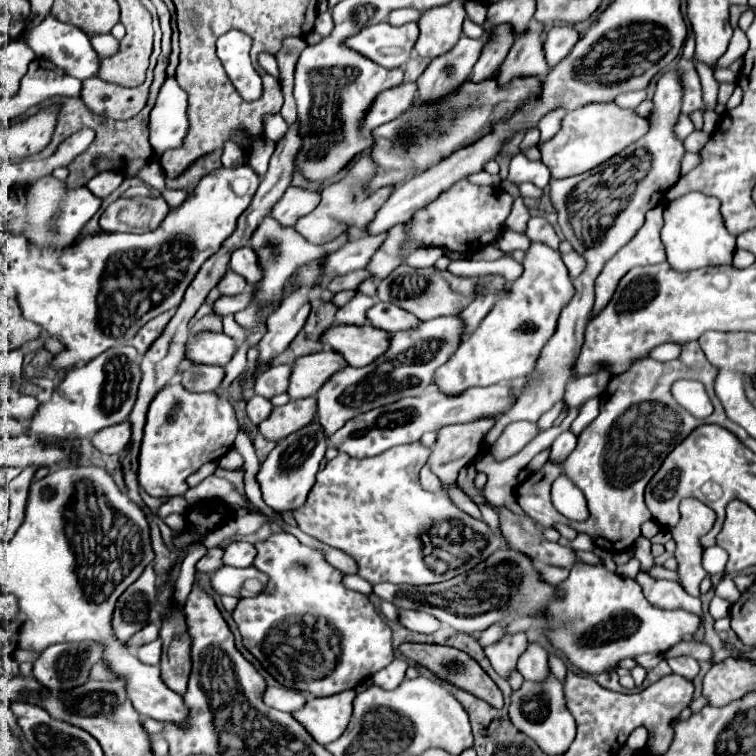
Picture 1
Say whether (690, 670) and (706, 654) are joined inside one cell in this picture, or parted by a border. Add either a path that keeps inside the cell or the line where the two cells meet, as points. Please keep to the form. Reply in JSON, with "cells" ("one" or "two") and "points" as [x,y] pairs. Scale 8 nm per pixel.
{"cells":"two","points":[[666,660],[667,658],[677,658],[677,656],[693,656],[696,660],[698,660],[698,662],[700,662]]}

